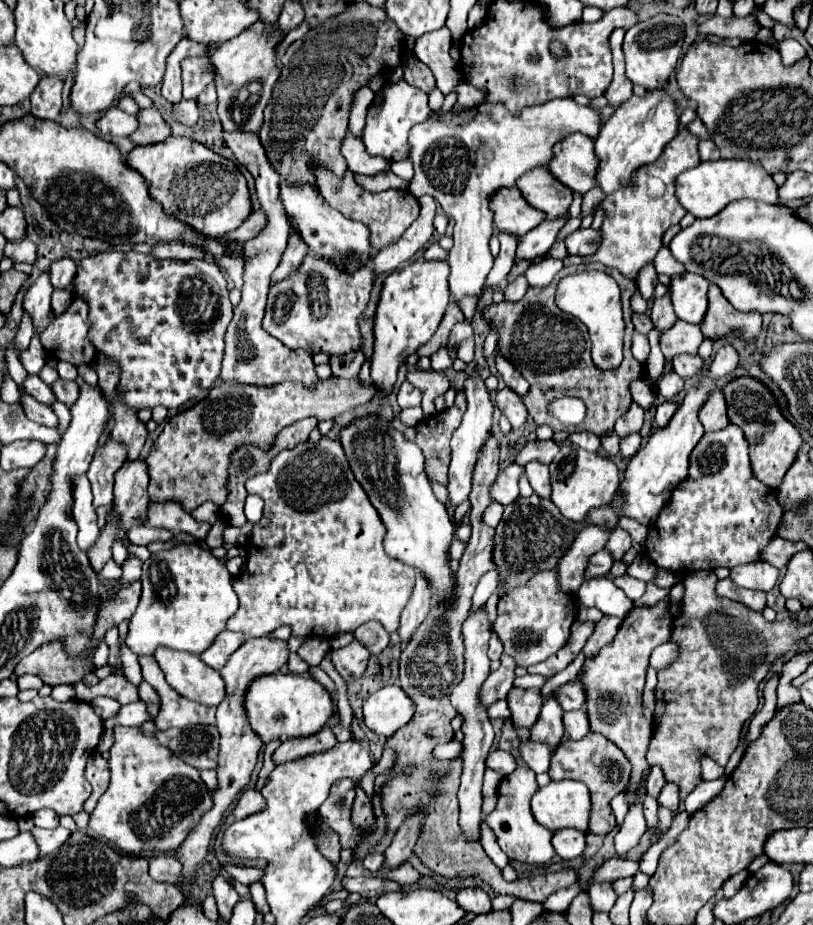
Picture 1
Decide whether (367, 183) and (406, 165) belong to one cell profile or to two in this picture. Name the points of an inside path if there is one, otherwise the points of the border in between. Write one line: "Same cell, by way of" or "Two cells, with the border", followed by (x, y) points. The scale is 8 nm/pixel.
Two cells, with the border (390, 171), (393, 172), (393, 174), (396, 174), (402, 180), (405, 180), (409, 183)

